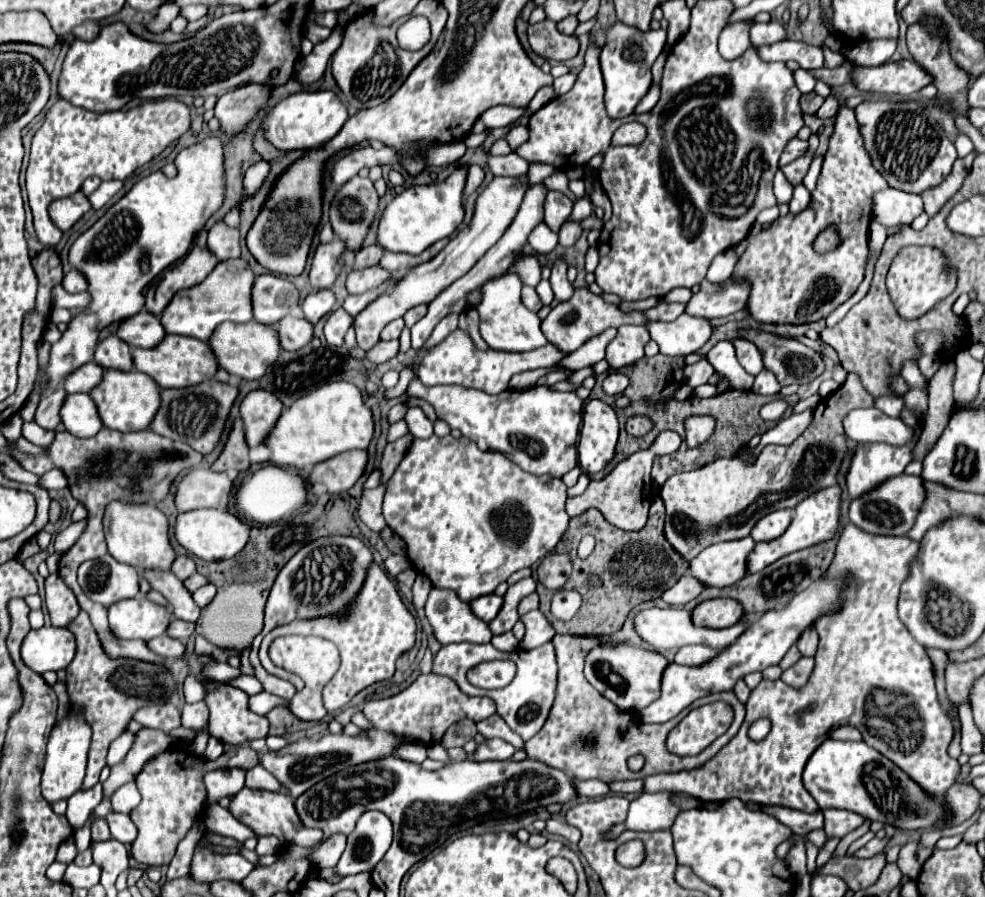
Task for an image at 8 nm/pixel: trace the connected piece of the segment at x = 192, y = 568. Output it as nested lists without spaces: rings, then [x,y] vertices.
[[[177,556],[171,570],[173,570],[173,574],[175,574],[177,578],[187,580],[189,576],[193,576],[193,574],[197,572],[197,566],[195,566],[195,562],[193,562],[189,556]]]

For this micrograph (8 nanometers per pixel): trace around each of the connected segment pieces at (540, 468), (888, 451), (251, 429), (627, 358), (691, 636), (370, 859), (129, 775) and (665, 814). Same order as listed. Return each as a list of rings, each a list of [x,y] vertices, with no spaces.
[[[417,378],[407,388],[409,396],[429,402],[437,418],[447,420],[449,428],[457,428],[467,440],[473,440],[485,452],[501,452],[531,474],[547,474],[563,478],[577,466],[577,438],[583,420],[583,400],[575,394],[553,392],[547,386],[529,390],[505,390],[497,396],[473,392],[473,388],[437,386],[425,388]]]
[[[859,444],[847,474],[849,496],[863,496],[885,480],[901,474],[911,462],[911,448],[913,444],[907,448],[895,448],[889,444]]]
[[[253,390],[241,402],[241,416],[245,422],[245,436],[251,448],[265,444],[265,436],[273,430],[283,412],[281,400],[265,390]]]
[[[622,325],[609,344],[605,360],[611,370],[629,366],[645,356],[645,344],[649,342],[649,333],[643,326]]]
[[[649,608],[649,610],[641,610],[635,616],[635,628],[641,634],[641,638],[645,642],[649,642],[653,648],[657,650],[665,650],[665,648],[683,648],[683,646],[691,646],[691,644],[709,644],[711,648],[719,648],[723,650],[725,646],[733,644],[739,634],[745,630],[745,624],[735,624],[731,628],[723,628],[723,630],[711,630],[711,628],[703,628],[703,626],[695,626],[691,620],[691,612],[687,610],[677,610],[677,608]]]
[[[365,812],[347,836],[347,848],[333,868],[321,870],[321,878],[333,880],[349,874],[371,872],[391,844],[391,820],[383,812]]]
[[[145,728],[137,734],[133,748],[129,750],[127,758],[123,760],[123,764],[113,766],[111,768],[111,776],[103,782],[103,790],[105,796],[111,796],[119,786],[123,786],[129,780],[135,780],[135,776],[143,770],[143,766],[157,754],[169,750],[175,744],[175,740],[161,732],[161,730],[151,730]]]
[[[643,792],[629,806],[627,820],[622,823],[621,830],[637,830],[637,832],[653,832],[661,828],[671,828],[675,816],[681,812],[671,800],[669,792],[647,794]]]

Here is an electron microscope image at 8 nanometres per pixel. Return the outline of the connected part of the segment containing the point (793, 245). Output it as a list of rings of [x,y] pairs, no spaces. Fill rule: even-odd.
[[[839,98],[839,102],[841,108],[835,120],[835,132],[829,140],[811,204],[801,214],[787,214],[779,218],[779,222],[773,222],[769,230],[749,236],[749,246],[731,274],[733,280],[749,284],[747,310],[749,316],[761,324],[809,324],[827,318],[855,294],[863,280],[873,196],[889,188],[889,184],[881,172],[873,168],[865,152],[855,112],[845,106],[845,100]],[[821,220],[837,220],[841,232],[841,246],[823,256],[815,254],[811,248],[819,226],[823,226]]]

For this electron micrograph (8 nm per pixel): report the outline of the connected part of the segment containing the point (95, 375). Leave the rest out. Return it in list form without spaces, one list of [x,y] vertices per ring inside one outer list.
[[[89,362],[89,364],[81,366],[79,370],[75,370],[73,374],[69,374],[65,378],[63,388],[69,394],[75,394],[75,392],[91,392],[91,388],[101,382],[103,372],[105,372],[105,368],[101,368],[97,362]]]

